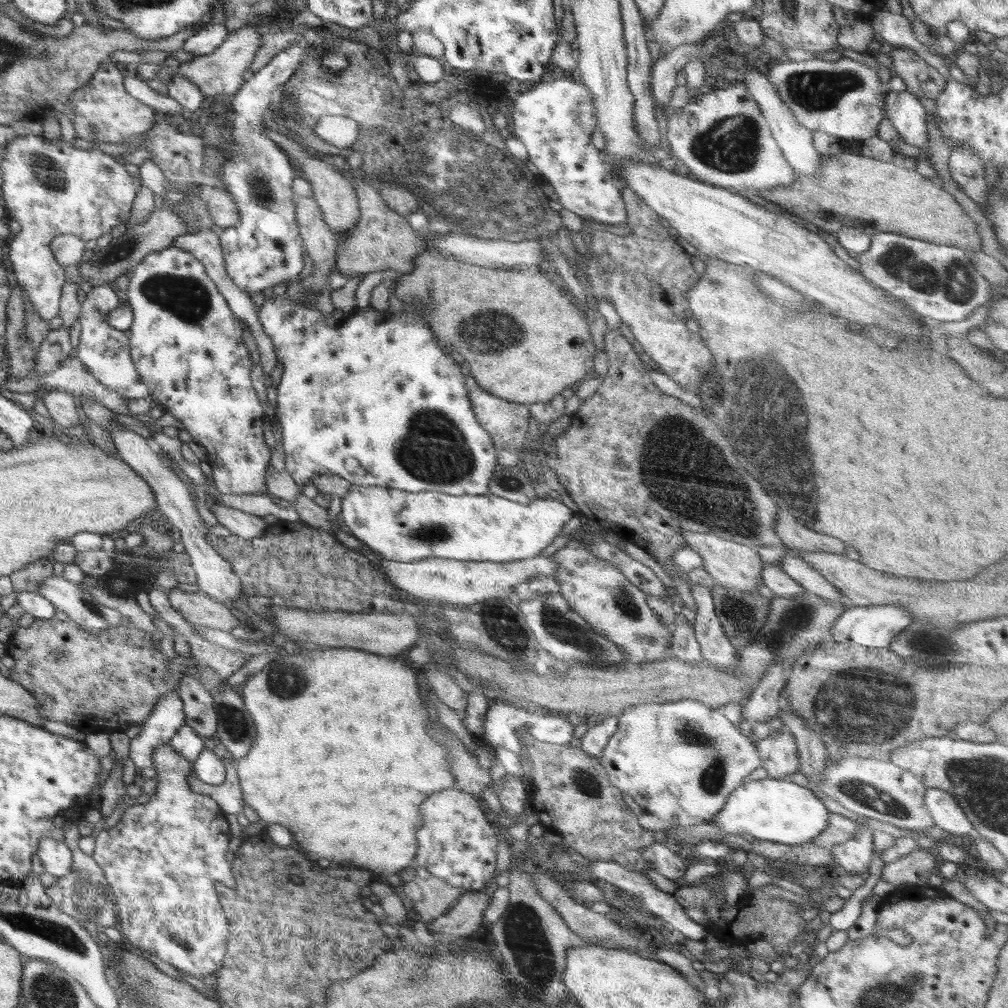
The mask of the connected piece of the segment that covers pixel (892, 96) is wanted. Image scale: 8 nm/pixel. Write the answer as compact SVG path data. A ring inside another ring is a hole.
M908 90L902 93L888 91L885 94L884 106L888 119L890 119L892 126L896 128L901 140L912 146L923 147L926 145L928 142L927 115L922 102L916 98L916 94L912 94Z

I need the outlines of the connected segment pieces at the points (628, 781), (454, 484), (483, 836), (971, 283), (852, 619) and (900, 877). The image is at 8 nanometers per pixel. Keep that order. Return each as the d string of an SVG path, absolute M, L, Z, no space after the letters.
M692 699L664 703L641 703L627 707L618 719L617 730L610 736L597 761L604 768L606 774L608 774L612 786L620 789L621 793L628 794L630 798L634 798L634 803L642 807L645 813L654 814L654 816L676 825L699 825L700 823L710 821L724 807L728 795L742 785L755 770L762 767L757 753L757 745L750 737L740 733L740 729L725 717L722 711L710 708Z
M288 294L282 295L273 295L270 299L265 299L265 302L257 309L257 318L262 324L263 332L272 339L272 343L274 343L274 349L276 349L276 360L280 360L283 364L283 374L281 377L281 382L277 386L277 404L275 407L275 412L278 417L278 420L281 424L282 430L282 440L284 448L284 460L285 469L290 473L294 482L296 482L296 486L299 489L302 486L306 486L306 484L312 484L312 480L316 478L316 476L328 476L332 474L332 476L338 476L347 480L352 485L358 486L382 486L387 489L396 489L396 490L404 490L404 492L420 492L420 491L430 491L430 492L444 492L444 494L452 494L452 496L460 496L460 495L476 495L476 496L484 496L487 495L488 492L488 484L490 484L490 478L492 478L492 472L494 472L494 466L498 466L498 450L494 446L492 439L490 438L490 434L480 426L480 423L476 420L476 415L474 415L474 411L472 410L472 401L470 401L470 397L468 397L468 391L466 390L465 376L462 373L462 368L460 367L460 359L456 356L447 355L440 349L440 345L436 342L436 337L432 334L432 329L428 325L425 313L428 310L428 307L424 305L424 309L418 306L410 307L410 305L406 305L406 314L396 315L392 314L392 316L388 316L388 314L384 314L384 312L377 311L373 309L372 306L368 306L364 309L356 310L356 312L345 316L340 324L337 326L328 326L326 323L325 315L318 310L318 306L312 306L312 304L300 304L298 300L294 300L294 298L290 298Z
M456 786L450 790L436 792L420 806L420 820L422 828L416 832L418 852L413 860L414 868L422 866L433 876L445 880L452 886L463 888L465 892L482 890L496 869L496 848L499 841L496 839L494 828L489 824L491 820L486 819L486 813L482 812L477 798Z
M881 232L871 236L868 250L855 256L859 271L872 283L900 299L910 309L933 323L958 322L990 301L992 284L976 271L970 253L946 244L923 241L898 233Z
M851 605L832 625L832 638L835 644L854 644L866 648L887 648L888 644L906 629L912 622L912 614L902 606L872 605L858 606Z
M916 848L904 858L888 863L880 872L880 879L896 887L909 885L928 885L932 870L937 869L940 860L928 849Z

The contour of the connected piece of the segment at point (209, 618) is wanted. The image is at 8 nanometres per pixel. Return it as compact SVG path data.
M174 588L167 595L169 604L190 624L230 631L240 625L240 620L226 606L213 600L204 592L188 593Z

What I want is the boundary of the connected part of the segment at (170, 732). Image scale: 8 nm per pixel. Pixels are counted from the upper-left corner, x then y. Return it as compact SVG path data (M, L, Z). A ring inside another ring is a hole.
M176 688L162 695L151 716L142 723L142 732L130 740L129 757L132 758L137 770L152 767L154 748L160 743L169 742L182 725L184 725L184 701Z

